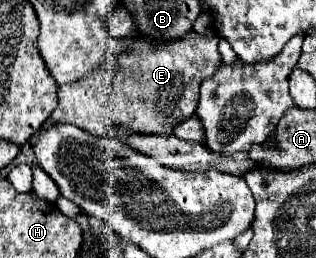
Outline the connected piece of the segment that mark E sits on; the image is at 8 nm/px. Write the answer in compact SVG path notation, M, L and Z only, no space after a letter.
M190 33L186 39L168 45L152 45L146 39L134 41L134 53L120 57L122 71L112 77L112 87L104 87L104 73L92 71L76 83L58 89L58 107L52 113L56 123L72 123L80 129L106 137L110 123L120 121L144 135L172 135L172 129L190 119L198 103L200 83L214 75L220 65L218 37Z

